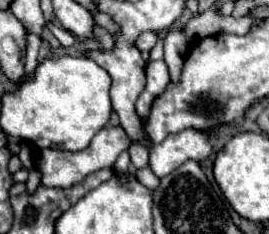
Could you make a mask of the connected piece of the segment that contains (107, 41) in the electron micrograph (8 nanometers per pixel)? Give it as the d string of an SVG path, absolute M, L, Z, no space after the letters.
M95 24L94 36L96 40L101 44L101 47L105 50L112 50L114 48L113 37L102 27Z

